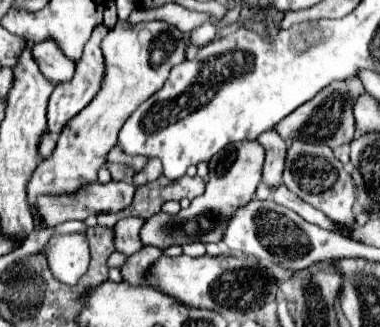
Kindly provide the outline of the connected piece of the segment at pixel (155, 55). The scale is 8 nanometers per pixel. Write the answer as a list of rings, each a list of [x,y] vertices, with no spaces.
[[[118,21],[116,27],[104,37],[102,53],[106,61],[106,77],[102,79],[102,89],[96,93],[90,105],[86,105],[86,109],[82,109],[64,125],[56,149],[50,153],[50,157],[40,161],[28,183],[28,205],[32,209],[38,231],[42,229],[42,221],[36,209],[38,197],[78,193],[84,185],[90,185],[98,179],[98,169],[106,163],[106,155],[116,145],[118,131],[126,119],[138,109],[138,105],[154,95],[154,91],[162,89],[170,69],[184,61],[186,45],[182,35],[182,31],[164,21],[136,25]]]

